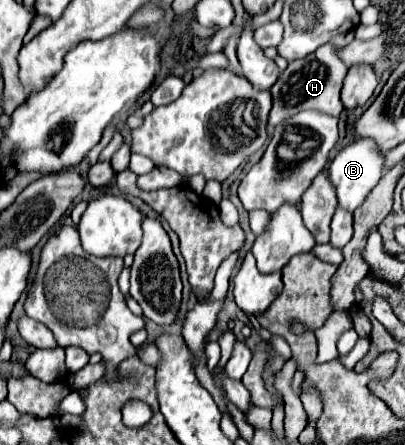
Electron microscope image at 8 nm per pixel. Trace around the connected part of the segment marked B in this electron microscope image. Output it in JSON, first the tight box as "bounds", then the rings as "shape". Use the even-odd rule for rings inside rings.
{"bounds":[328,140,384,212],"shape":[[[356,140],[344,150],[340,150],[328,166],[328,180],[336,188],[338,208],[354,212],[366,200],[370,190],[378,184],[382,176],[382,164],[384,164],[384,154],[376,152],[376,144],[372,144],[370,140]]]}

